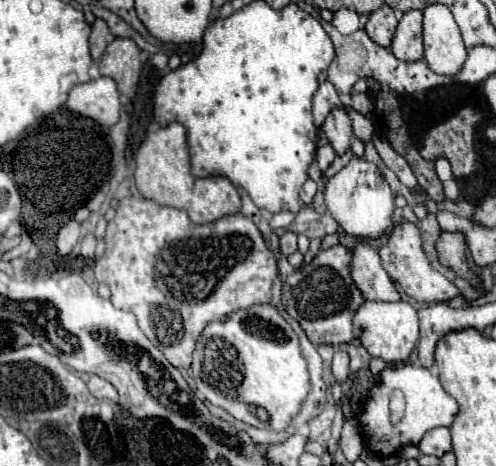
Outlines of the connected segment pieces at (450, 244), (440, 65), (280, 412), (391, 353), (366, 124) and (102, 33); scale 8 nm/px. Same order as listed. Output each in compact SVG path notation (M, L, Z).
M442 231L436 244L438 258L442 265L452 269L457 276L479 283L479 279L467 269L465 236L461 232Z
M433 3L423 11L423 45L425 45L425 61L435 73L455 75L463 61L467 59L467 51L459 33L459 27L453 19L453 13L447 5Z
M253 305L249 309L237 309L221 321L209 323L197 339L193 353L193 379L197 391L205 395L207 401L225 409L233 419L243 421L251 427L281 431L289 425L291 417L297 415L301 403L305 401L311 383L307 373L307 363L301 357L299 337L289 327L289 323L279 315L273 305Z
M363 301L353 317L355 327L361 329L361 345L373 355L381 357L387 363L401 363L407 361L415 341L419 339L419 313L407 301L397 303L383 303L383 301Z
M349 111L349 117L351 117L351 121L353 121L355 137L359 137L361 141L369 141L371 135L373 135L373 123L371 123L365 115L361 115L361 113L357 113L357 111Z
M95 19L93 31L91 31L91 55L95 57L95 61L99 61L107 43L109 43L109 27L103 19Z

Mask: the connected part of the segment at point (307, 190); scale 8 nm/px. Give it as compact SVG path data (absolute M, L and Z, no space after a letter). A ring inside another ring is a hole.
M307 179L307 181L303 183L303 187L301 187L299 197L301 197L301 201L303 201L303 203L307 203L307 205L309 205L309 203L313 201L315 193L317 193L317 183L315 183L313 179Z

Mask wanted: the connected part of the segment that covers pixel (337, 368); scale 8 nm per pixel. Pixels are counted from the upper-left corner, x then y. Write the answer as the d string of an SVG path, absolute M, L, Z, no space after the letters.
M337 351L333 357L333 377L337 383L345 383L349 377L349 355L347 351Z

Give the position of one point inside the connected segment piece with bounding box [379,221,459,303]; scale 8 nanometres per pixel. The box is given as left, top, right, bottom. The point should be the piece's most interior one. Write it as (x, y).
(403, 258)

